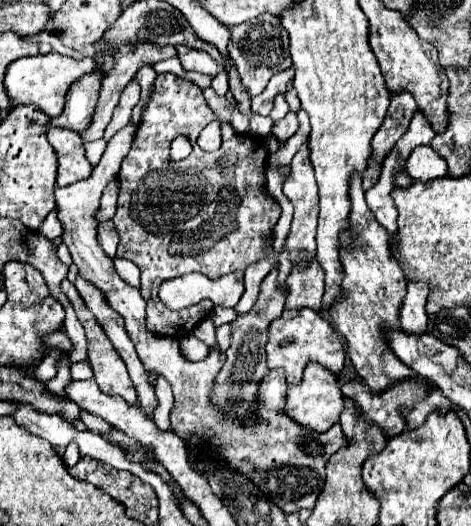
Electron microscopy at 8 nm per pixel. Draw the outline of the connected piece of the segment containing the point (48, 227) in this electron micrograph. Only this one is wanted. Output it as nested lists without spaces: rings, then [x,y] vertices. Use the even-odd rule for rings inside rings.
[[[49,213],[49,217],[43,221],[43,225],[37,231],[39,235],[45,235],[45,239],[57,239],[63,233],[63,227],[55,213]]]

